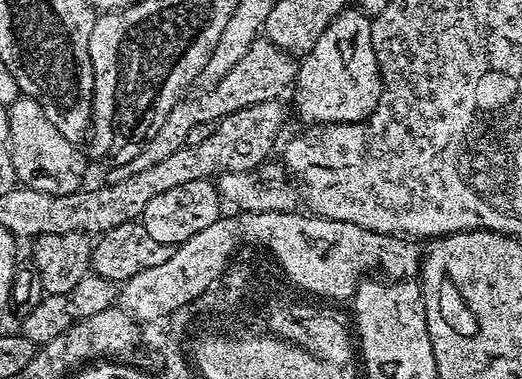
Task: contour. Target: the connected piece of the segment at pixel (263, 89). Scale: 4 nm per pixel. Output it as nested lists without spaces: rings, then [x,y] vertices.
[[[266,39],[255,41],[253,47],[249,47],[249,51],[245,51],[245,56],[237,63],[237,67],[233,67],[233,71],[229,71],[229,75],[225,75],[225,79],[202,90],[203,98],[200,101],[181,99],[177,102],[173,111],[169,111],[165,123],[161,123],[161,131],[157,131],[157,135],[153,135],[153,139],[149,139],[149,143],[141,151],[141,155],[129,159],[129,163],[114,166],[110,170],[110,180],[129,179],[129,175],[137,175],[137,171],[149,171],[149,167],[153,167],[155,163],[169,159],[169,155],[173,155],[173,151],[188,144],[189,134],[193,127],[218,123],[220,119],[227,117],[233,111],[241,111],[245,107],[253,107],[257,103],[276,100],[280,96],[279,92],[286,85],[288,88],[294,82],[296,72],[297,61],[292,54],[286,53],[284,49],[279,49],[273,42]]]

